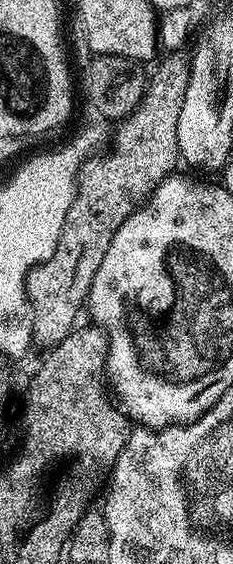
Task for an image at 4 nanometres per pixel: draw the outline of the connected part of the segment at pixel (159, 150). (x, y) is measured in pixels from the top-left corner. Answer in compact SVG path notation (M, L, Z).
M170 55L167 61L162 62L158 70L155 73L152 73L152 76L149 78L147 87L146 87L146 95L142 98L141 105L138 106L137 109L134 110L133 113L130 114L129 117L125 118L117 126L118 129L115 131L114 135L112 133L112 143L114 139L114 150L111 153L106 153L103 157L101 155L94 155L90 157L88 161L82 166L82 168L78 171L78 181L77 181L77 193L74 197L74 201L71 203L71 209L67 213L67 219L64 223L62 240L60 244L60 259L62 257L62 265L57 266L56 271L50 274L50 280L46 284L45 288L48 290L47 293L42 293L38 297L38 304L33 306L33 310L36 311L38 309L42 309L45 313L50 316L50 318L57 318L57 313L70 313L74 309L73 301L86 301L89 291L90 291L90 283L94 278L94 273L100 267L100 259L104 259L104 251L108 251L108 247L110 246L110 241L116 235L116 231L119 229L127 219L129 219L132 214L134 214L134 210L139 208L145 202L146 198L150 196L151 193L154 192L154 189L158 186L158 184L162 181L165 181L167 177L171 176L175 172L174 169L177 165L180 165L180 154L178 152L178 136L176 135L176 123L180 123L180 107L184 107L184 91L188 91L188 79L190 78L190 63L189 60L184 56L176 57L180 55Z

